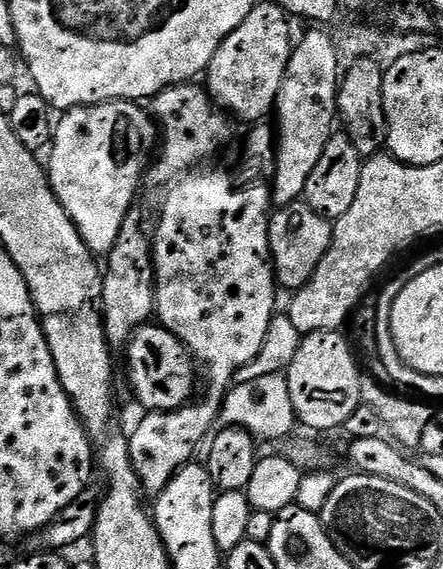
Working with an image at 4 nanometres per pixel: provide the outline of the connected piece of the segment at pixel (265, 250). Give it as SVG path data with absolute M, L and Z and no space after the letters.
M184 84L181 86L170 86L167 90L162 90L160 94L150 99L149 110L153 115L156 123L161 127L161 150L163 146L163 155L158 158L153 166L153 174L155 170L155 178L159 182L167 182L170 178L175 178L176 186L168 192L163 198L163 211L159 214L159 227L153 230L153 261L155 263L155 312L154 317L157 319L158 325L164 326L169 332L173 332L173 336L177 336L177 340L181 340L187 345L187 351L190 352L192 358L201 367L201 382L207 387L198 395L197 400L192 400L180 410L165 410L162 412L147 412L142 416L143 419L135 426L135 431L129 434L127 443L129 444L129 456L133 464L133 472L137 472L139 484L142 493L147 496L158 496L169 484L169 480L173 480L173 476L182 466L188 465L192 461L191 458L202 447L203 438L207 433L213 430L222 408L223 400L228 390L233 386L233 378L236 371L243 366L250 364L261 350L261 346L265 341L265 334L269 331L272 318L275 317L277 311L275 309L275 295L277 283L275 280L275 268L271 265L271 249L269 248L269 215L273 210L273 195L266 185L255 186L252 190L238 190L235 182L223 170L214 170L211 166L203 166L200 170L191 170L194 166L199 166L202 162L207 162L219 150L219 145L227 138L227 121L228 115L223 112L216 112L217 107L211 100L211 95L206 89L199 84Z

